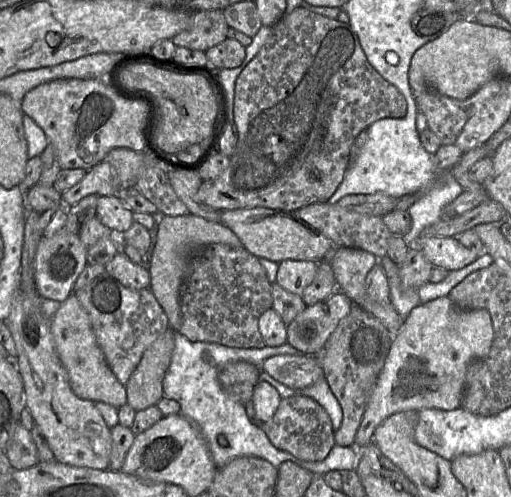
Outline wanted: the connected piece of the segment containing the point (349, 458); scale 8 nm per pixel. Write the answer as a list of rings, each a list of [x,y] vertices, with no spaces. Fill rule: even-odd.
[[[174,331],[175,345],[170,366],[163,379],[164,397],[176,400],[180,404],[181,414],[189,419],[204,437],[212,460],[217,468],[224,467],[231,460],[241,456],[255,456],[267,460],[275,467],[291,461],[307,469],[314,476],[323,476],[328,471],[356,469],[359,460],[359,449],[355,446],[339,446],[331,449],[321,461],[305,461],[291,453],[276,448],[263,429],[252,423],[246,414],[244,405],[229,396],[219,382],[219,371],[226,363],[246,361],[261,368],[269,357],[277,355],[302,354],[293,346],[285,343],[280,346],[262,348],[236,348],[218,343],[193,342],[177,331]]]

